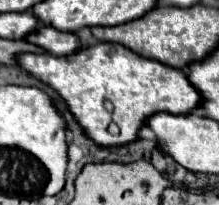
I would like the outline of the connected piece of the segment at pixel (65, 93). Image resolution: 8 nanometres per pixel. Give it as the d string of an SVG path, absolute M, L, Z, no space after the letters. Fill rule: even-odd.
M101 42L71 56L21 54L17 60L21 68L61 94L87 136L99 146L123 146L135 142L139 138L139 128L143 128L153 114L193 112L201 102L201 94L187 82L183 70L143 58L121 44ZM105 100L111 102L109 108L105 106Z

